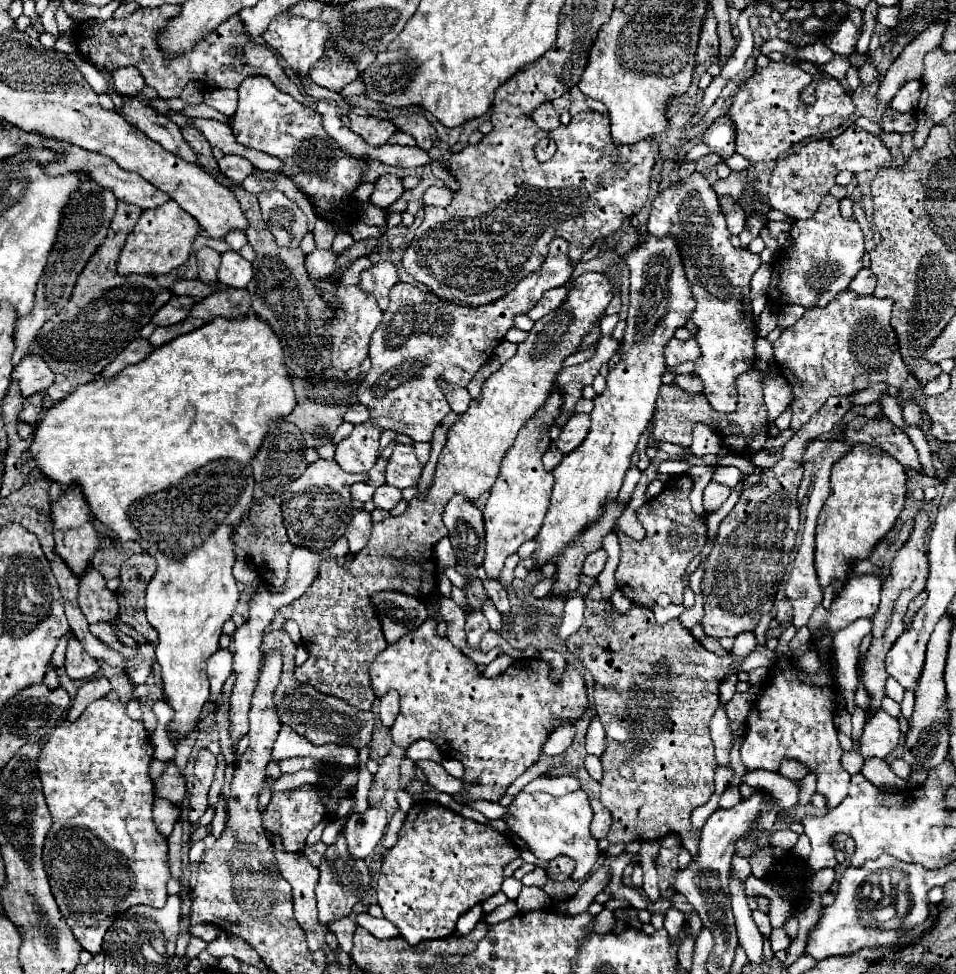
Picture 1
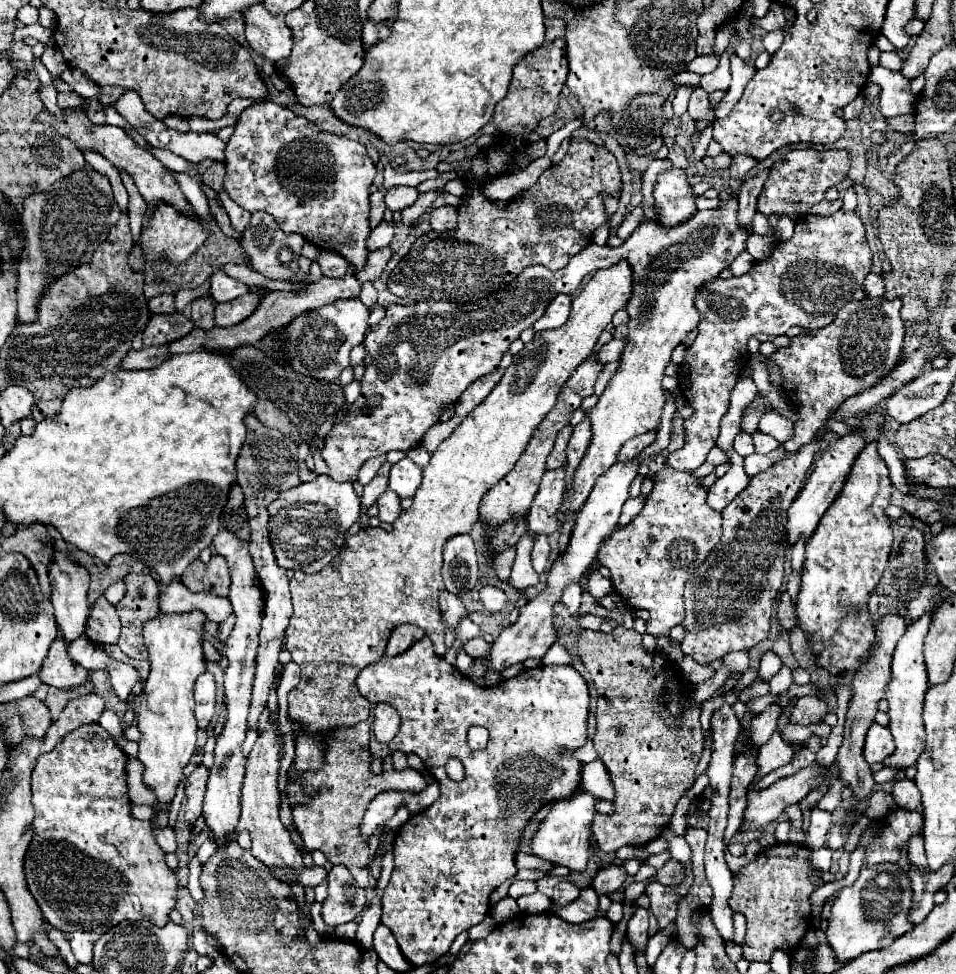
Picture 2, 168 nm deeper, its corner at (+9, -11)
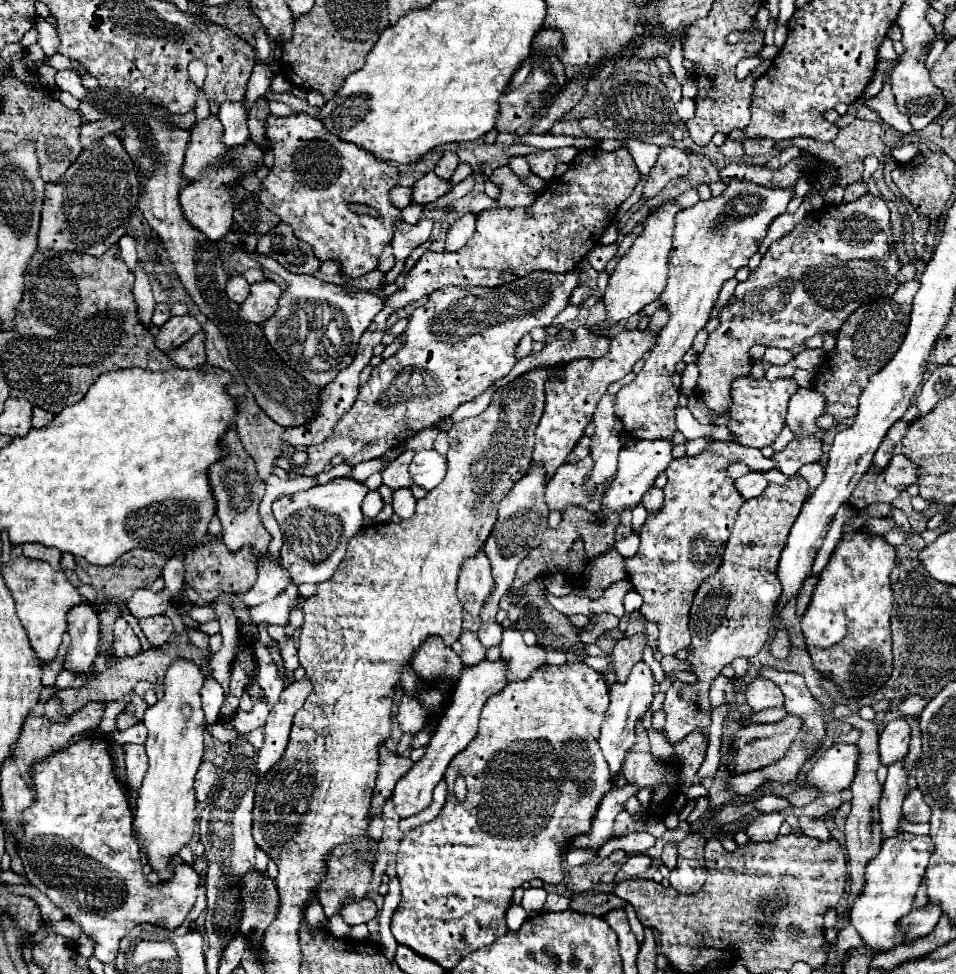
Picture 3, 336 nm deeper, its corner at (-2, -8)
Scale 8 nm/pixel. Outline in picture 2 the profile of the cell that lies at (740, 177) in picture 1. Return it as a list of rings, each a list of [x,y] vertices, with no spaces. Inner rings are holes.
[[[737,154],[737,156],[733,157],[731,168],[729,168],[731,177],[734,179],[742,178],[755,164],[757,164],[755,158],[749,158],[745,154]]]

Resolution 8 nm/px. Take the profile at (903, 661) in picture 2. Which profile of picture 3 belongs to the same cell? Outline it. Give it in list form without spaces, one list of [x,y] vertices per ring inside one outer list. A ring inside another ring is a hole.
[[[906,759],[888,765],[888,777],[884,783],[884,793],[880,799],[880,825],[882,837],[898,835],[898,823],[902,817],[902,801],[908,791],[908,771],[904,767]]]

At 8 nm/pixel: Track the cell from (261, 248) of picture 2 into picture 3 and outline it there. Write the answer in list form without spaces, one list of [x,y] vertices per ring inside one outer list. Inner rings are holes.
[[[276,225],[272,233],[266,233],[260,237],[256,249],[272,259],[276,259],[284,269],[292,273],[306,273],[314,275],[320,269],[320,261],[314,257],[314,249],[310,245],[304,245],[294,233],[290,225]]]

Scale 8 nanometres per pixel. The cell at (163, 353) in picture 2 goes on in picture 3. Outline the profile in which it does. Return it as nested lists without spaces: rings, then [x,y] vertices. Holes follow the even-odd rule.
[[[200,331],[198,335],[194,335],[190,341],[186,341],[184,345],[172,349],[172,353],[166,353],[168,359],[172,359],[178,367],[184,369],[194,369],[206,363],[206,353],[204,353],[204,333]]]

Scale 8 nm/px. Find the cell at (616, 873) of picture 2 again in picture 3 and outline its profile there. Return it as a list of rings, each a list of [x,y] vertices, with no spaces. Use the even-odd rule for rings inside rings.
[[[638,853],[638,855],[628,857],[628,859],[620,865],[620,871],[626,873],[626,875],[630,875],[630,877],[636,877],[636,875],[642,875],[650,865],[652,865],[652,859],[650,859],[648,855]]]

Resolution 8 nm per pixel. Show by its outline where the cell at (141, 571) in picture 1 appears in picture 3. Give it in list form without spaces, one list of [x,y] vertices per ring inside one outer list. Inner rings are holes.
[[[166,615],[138,619],[138,625],[152,647],[162,647],[172,635],[172,621]]]

